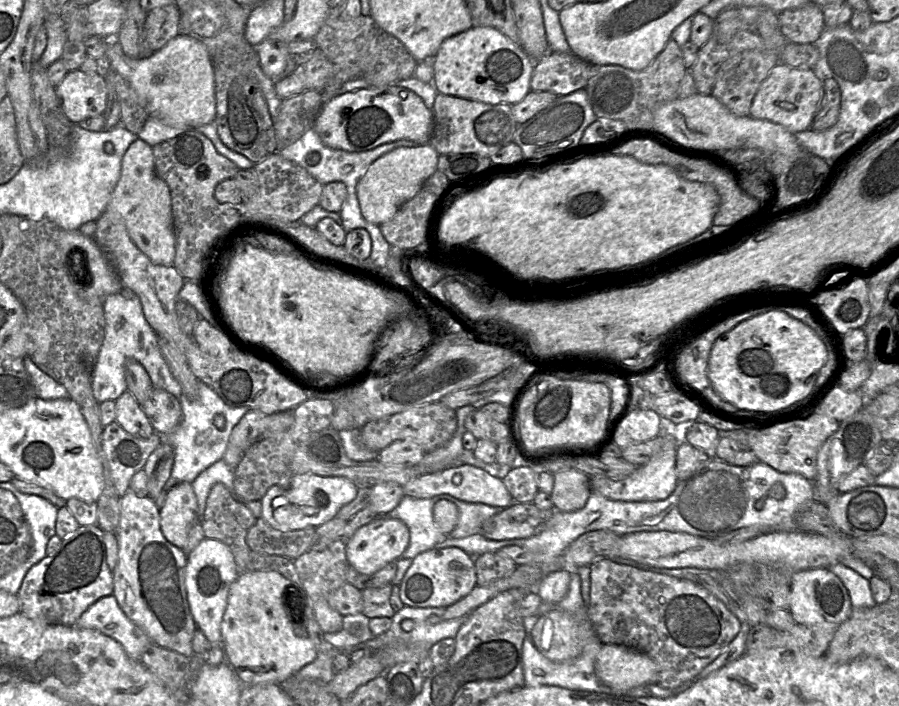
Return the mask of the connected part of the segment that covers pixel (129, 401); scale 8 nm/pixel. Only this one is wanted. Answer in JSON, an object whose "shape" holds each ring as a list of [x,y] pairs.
{"shape":[[[129,390],[116,399],[115,413],[115,421],[128,433],[141,438],[148,438],[154,433],[142,406]]]}

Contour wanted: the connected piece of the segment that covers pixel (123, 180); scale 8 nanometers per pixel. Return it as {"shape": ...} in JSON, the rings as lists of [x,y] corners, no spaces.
{"shape":[[[137,139],[124,154],[121,176],[108,208],[121,215],[130,238],[152,262],[173,264],[176,251],[171,194],[167,184],[156,173],[153,149],[145,141]]]}

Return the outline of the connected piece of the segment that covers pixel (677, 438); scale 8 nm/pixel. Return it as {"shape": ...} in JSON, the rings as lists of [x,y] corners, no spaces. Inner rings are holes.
{"shape":[[[685,428],[664,430],[664,448],[646,465],[638,466],[635,472],[622,480],[606,477],[589,477],[592,491],[619,501],[658,501],[668,498],[678,484],[676,475],[676,453],[679,443],[685,442]]]}

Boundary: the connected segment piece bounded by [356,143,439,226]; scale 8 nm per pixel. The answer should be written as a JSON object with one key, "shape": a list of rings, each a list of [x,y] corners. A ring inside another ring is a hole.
{"shape":[[[427,143],[416,147],[399,147],[375,160],[358,181],[356,187],[360,210],[365,220],[378,226],[389,221],[438,170],[438,157],[438,152]]]}

